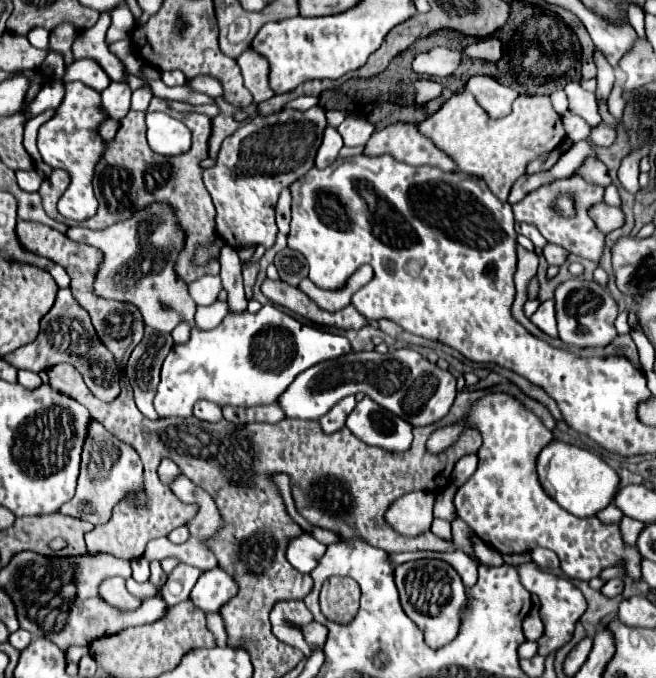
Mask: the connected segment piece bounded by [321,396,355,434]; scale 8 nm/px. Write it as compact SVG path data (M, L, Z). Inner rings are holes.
M347 396L341 402L337 402L323 418L321 418L321 430L325 434L333 434L345 426L345 418L355 408L355 396Z

